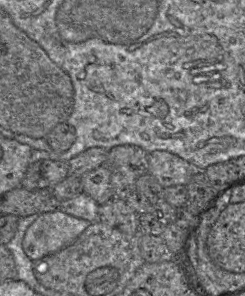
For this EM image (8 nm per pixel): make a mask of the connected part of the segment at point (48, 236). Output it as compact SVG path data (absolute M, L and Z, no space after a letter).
M63 211L36 215L36 220L27 228L22 240L23 251L32 261L69 246L90 224Z

